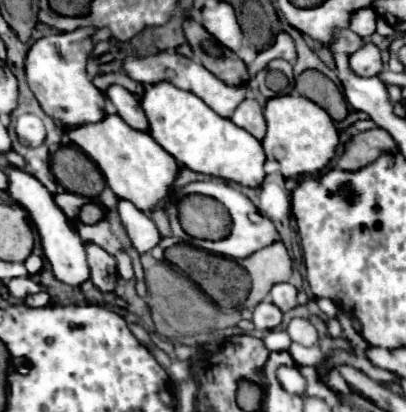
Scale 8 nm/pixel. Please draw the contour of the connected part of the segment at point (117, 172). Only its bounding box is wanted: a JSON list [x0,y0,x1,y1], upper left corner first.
[66,115,180,213]

